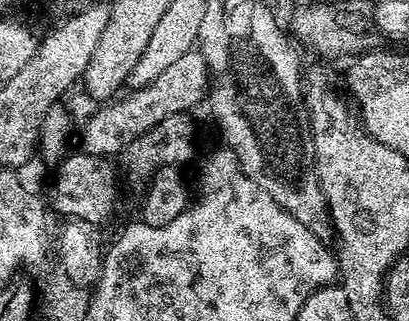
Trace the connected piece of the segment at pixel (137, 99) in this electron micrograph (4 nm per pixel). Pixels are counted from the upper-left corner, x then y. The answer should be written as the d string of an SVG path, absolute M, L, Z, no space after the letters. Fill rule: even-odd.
M191 50L188 51L187 54L182 55L179 57L178 61L173 61L171 65L164 68L164 70L161 71L159 77L156 78L156 81L154 83L149 83L148 85L144 87L136 88L135 90L131 91L131 94L125 96L123 99L122 97L116 98L115 100L106 102L105 104L102 104L95 113L91 114L89 119L84 123L82 129L80 126L79 129L79 135L81 131L81 144L79 144L80 150L85 151L89 155L95 155L98 157L113 157L117 154L120 154L120 151L126 147L127 144L129 144L131 141L135 139L137 136L141 136L143 132L149 131L151 128L155 126L160 120L165 119L167 116L176 115L176 114L182 114L185 112L188 112L189 108L191 108L193 105L197 104L200 100L201 102L204 100L204 97L206 96L208 88L208 71L206 69L205 65L205 58L201 55L201 53L198 50Z

